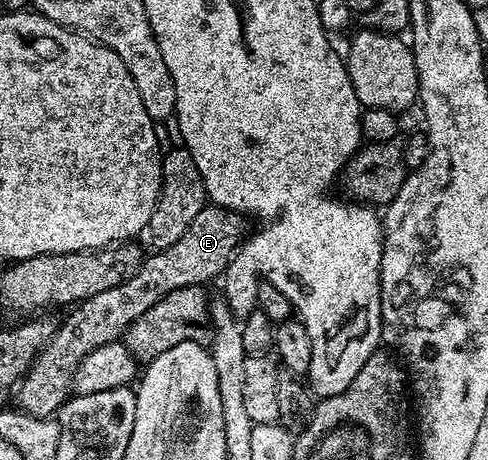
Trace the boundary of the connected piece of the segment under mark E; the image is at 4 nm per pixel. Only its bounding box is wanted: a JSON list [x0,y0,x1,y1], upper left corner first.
[16,203,248,417]

